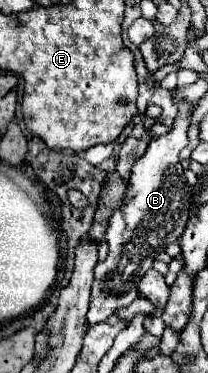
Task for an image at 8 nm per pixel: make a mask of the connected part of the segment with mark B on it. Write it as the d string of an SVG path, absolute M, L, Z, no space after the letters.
M181 97L179 101L181 107L173 129L149 141L145 155L139 157L131 169L127 195L121 207L115 209L109 217L109 225L105 231L109 255L103 263L97 263L95 267L95 281L87 311L89 327L107 321L107 317L111 317L119 307L127 307L133 299L139 297L139 279L143 277L143 273L147 273L147 269L151 269L155 257L165 251L169 243L175 243L183 235L189 221L191 187L183 177L183 169L179 169L179 153L187 145L191 101Z

